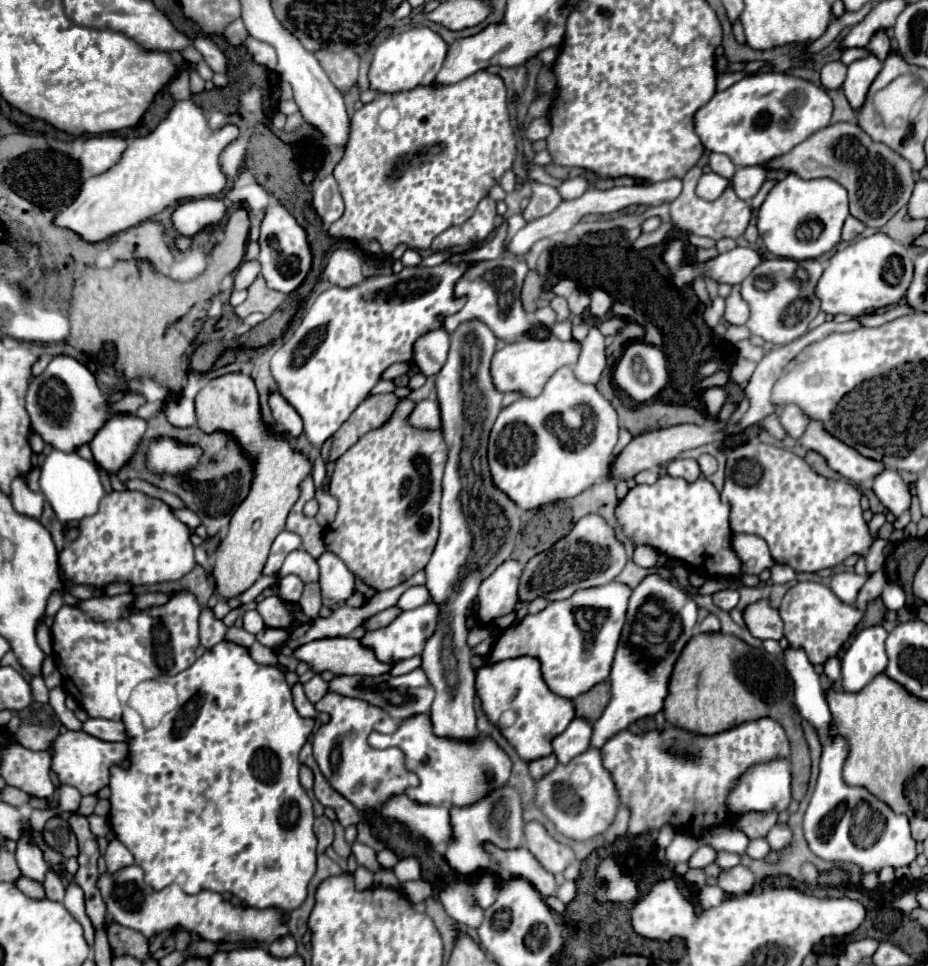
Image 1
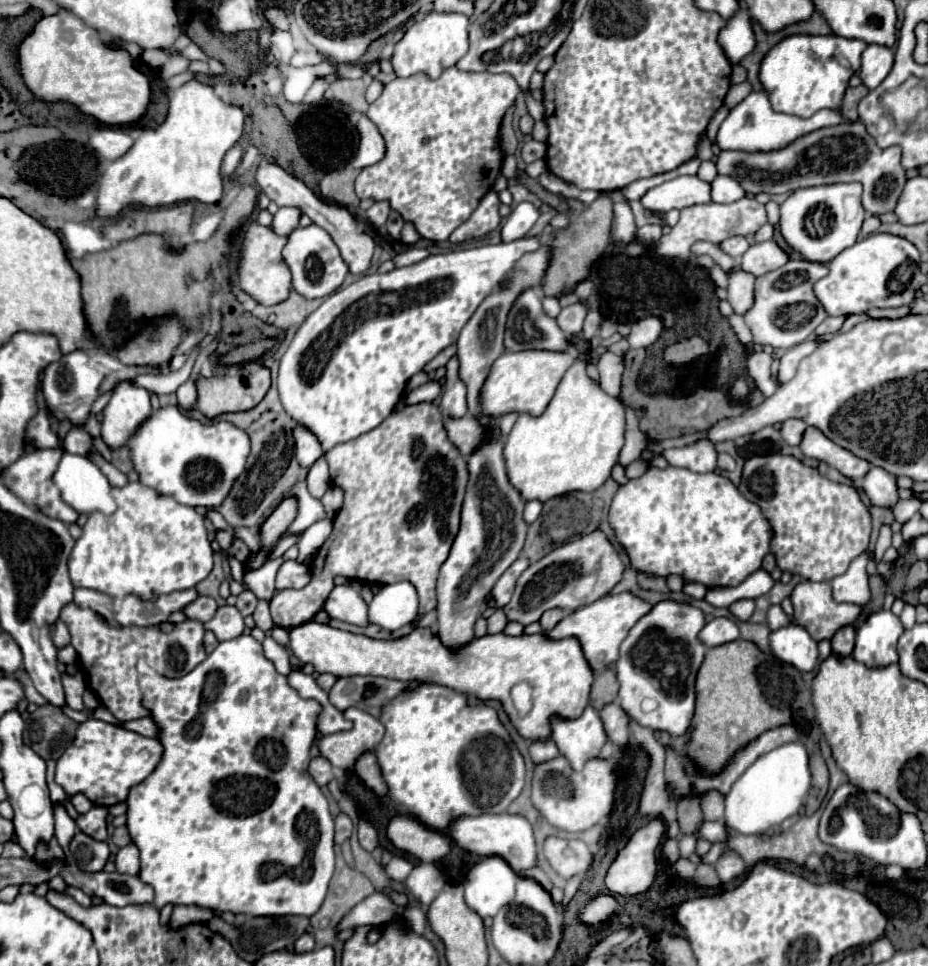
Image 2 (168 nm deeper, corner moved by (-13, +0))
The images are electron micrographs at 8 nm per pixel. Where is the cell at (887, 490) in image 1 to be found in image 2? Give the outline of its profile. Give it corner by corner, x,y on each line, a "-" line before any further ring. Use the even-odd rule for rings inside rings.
871,467
865,477
863,491
869,495
873,505
879,507
893,507
899,503
899,485
897,477
881,467

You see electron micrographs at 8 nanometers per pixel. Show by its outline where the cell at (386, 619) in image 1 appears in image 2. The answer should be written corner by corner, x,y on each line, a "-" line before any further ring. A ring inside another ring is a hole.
427,403
409,405
399,413
387,417
377,429
371,431
371,439
365,445
365,453
361,457
347,455
347,443
333,447
327,451
327,463
331,471
331,479
345,493
345,501
337,517
333,519
333,533
323,543
315,559
311,561
311,583
299,591
279,591
271,599
271,617
277,627
293,629
307,621
311,621
321,609
325,599
333,589
333,577
355,577
363,583
399,583
409,581
419,595
419,613
413,625
419,625
425,613
429,613
435,605
435,583
441,565
449,555
449,547
459,529
459,511
467,485
467,467
463,455
457,447
447,439
443,419
433,413
433,407

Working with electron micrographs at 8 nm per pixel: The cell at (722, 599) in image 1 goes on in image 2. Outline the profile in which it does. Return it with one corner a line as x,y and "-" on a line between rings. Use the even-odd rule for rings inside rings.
741,599
741,601
735,601
735,603
729,607
729,611
731,611
737,619
741,619
741,621
747,621
747,619
751,617
753,609
755,609
755,601
753,601
753,599

